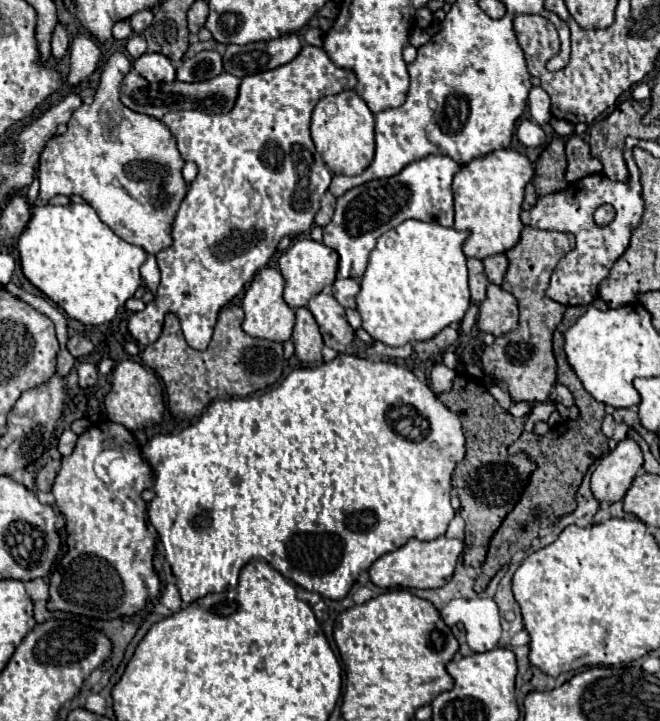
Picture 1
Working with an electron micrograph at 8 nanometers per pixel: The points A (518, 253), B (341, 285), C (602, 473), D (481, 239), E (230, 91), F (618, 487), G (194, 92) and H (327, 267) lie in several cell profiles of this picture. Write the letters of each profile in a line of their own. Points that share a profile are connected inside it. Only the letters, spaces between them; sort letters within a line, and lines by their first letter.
A
B
C F
D
E G
H

